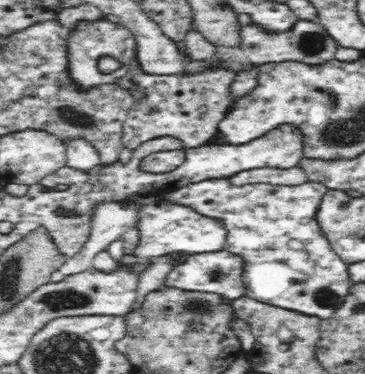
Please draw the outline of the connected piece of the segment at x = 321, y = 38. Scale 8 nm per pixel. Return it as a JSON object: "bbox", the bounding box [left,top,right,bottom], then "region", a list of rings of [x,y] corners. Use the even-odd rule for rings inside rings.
{"bbox":[243,19,340,67],"region":[[[297,19],[285,31],[271,31],[260,23],[252,22],[243,27],[243,41],[246,62],[257,67],[269,62],[299,62],[320,66],[335,60],[335,53],[340,47],[318,21],[309,19]]]}

